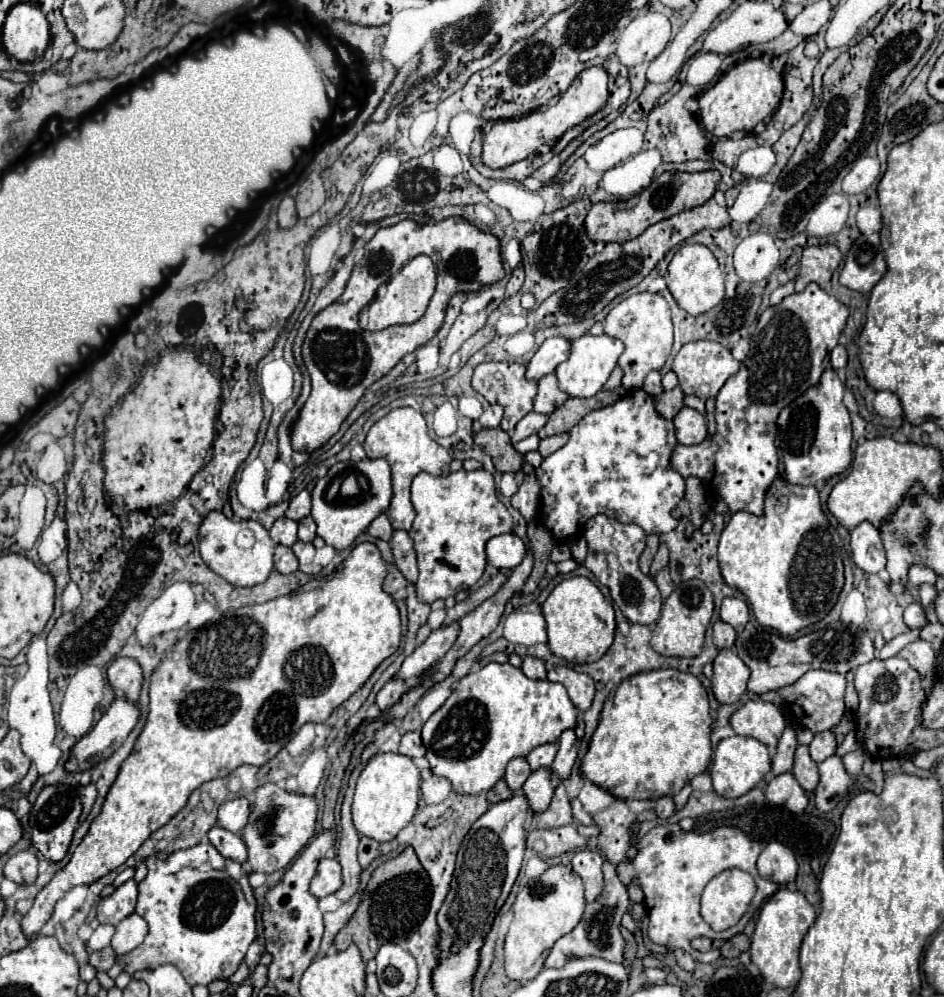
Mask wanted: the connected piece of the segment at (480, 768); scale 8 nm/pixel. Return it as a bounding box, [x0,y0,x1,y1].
[422,662,578,794]

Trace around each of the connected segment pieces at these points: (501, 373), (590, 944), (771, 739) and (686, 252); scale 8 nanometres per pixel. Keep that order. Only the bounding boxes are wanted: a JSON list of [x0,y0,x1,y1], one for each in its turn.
[[472,362,538,434],[544,862,630,968],[730,700,786,750],[664,244,724,316]]

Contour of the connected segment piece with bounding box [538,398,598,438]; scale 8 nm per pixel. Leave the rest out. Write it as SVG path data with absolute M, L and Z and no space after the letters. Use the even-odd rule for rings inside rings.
M568 398L560 408L556 408L556 412L550 414L548 424L538 432L540 438L546 436L554 436L554 434L564 434L570 432L580 420L582 416L586 416L588 412L598 408L598 400L596 398Z

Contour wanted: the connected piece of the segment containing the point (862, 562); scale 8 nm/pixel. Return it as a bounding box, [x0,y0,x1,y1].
[852,522,886,574]

